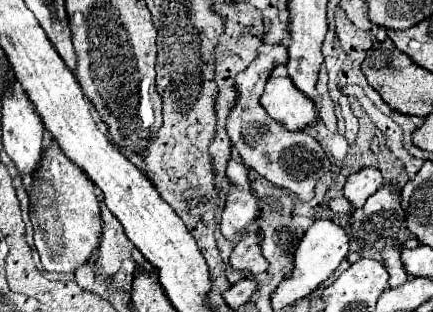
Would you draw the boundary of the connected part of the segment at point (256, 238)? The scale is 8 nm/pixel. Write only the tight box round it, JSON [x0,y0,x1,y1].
[231,232,269,274]

